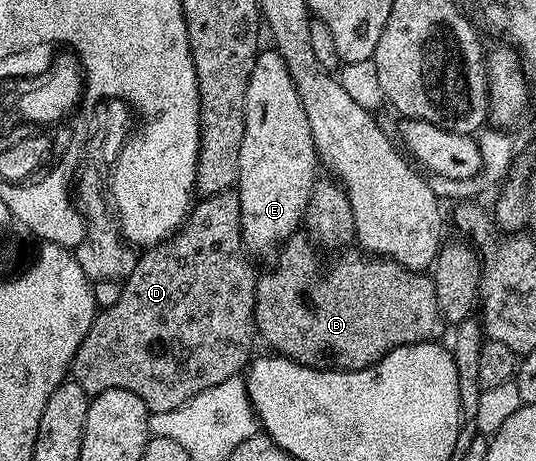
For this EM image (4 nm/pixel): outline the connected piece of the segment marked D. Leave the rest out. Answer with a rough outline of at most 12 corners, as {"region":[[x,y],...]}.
{"region":[[238,192],[202,198],[96,312],[70,380],[151,413],[244,372]]}

